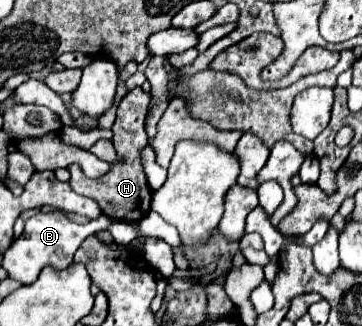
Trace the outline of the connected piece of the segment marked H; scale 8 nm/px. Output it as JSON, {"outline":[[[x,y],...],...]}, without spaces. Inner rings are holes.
{"outline":[[[136,87],[133,91],[129,91],[119,107],[117,107],[117,119],[113,125],[113,139],[115,139],[115,151],[119,155],[119,161],[111,163],[111,171],[107,171],[103,177],[99,179],[89,179],[83,175],[79,165],[71,165],[71,179],[69,185],[75,193],[85,195],[85,197],[93,197],[97,199],[101,211],[117,221],[139,221],[149,213],[149,205],[151,205],[151,187],[147,183],[145,171],[143,171],[143,161],[141,161],[141,151],[147,147],[147,133],[145,133],[145,115],[147,115],[149,105],[151,102],[151,95],[149,92],[143,91],[141,87]]]}

